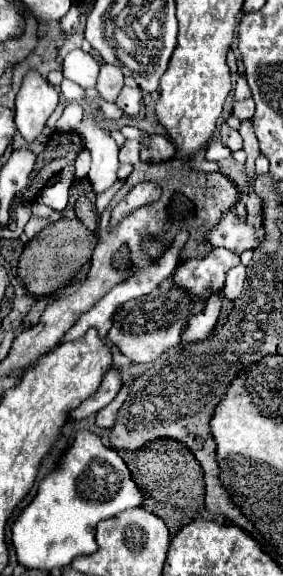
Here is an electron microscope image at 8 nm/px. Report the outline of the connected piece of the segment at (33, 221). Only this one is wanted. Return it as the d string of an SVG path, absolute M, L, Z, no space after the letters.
M32 216L25 226L25 234L37 234L42 228L50 223L50 218L39 218Z

